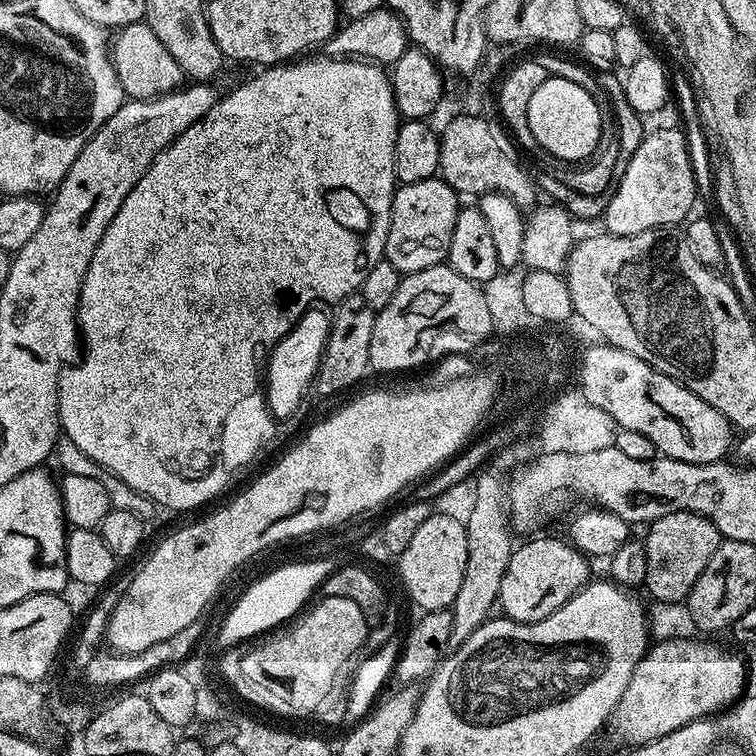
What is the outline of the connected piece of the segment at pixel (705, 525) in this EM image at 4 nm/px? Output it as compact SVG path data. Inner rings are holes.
M671 512L647 525L642 539L646 550L646 578L643 587L655 603L687 601L698 574L706 570L706 562L718 550L721 534L705 516L693 512Z

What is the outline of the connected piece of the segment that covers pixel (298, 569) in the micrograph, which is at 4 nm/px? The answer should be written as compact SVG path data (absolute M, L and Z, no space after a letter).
M329 558L318 561L294 560L291 563L270 571L252 583L238 600L233 601L225 620L214 636L220 650L235 649L242 645L240 643L261 637L291 621L309 603L308 598L312 592L323 585L325 578L336 567L335 561Z

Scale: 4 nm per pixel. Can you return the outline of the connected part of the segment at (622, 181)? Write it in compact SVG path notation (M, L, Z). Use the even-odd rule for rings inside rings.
M679 127L660 128L657 132L649 131L644 141L634 150L634 158L630 158L630 166L626 166L626 174L615 181L614 191L608 196L608 205L602 217L609 236L633 236L642 234L651 228L671 229L672 224L687 221L696 200L698 189L696 187L696 175L690 162L688 153L687 135Z

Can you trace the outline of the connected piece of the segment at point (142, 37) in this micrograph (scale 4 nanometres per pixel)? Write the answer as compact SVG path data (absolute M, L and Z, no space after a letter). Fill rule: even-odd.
M147 22L131 24L119 29L110 40L112 65L118 74L118 82L122 86L125 97L133 100L149 100L167 92L174 92L181 87L185 79L184 71L174 62L174 54L158 42L158 34Z

